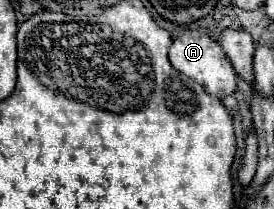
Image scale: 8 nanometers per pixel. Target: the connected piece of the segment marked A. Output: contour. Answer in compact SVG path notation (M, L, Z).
M185 28L173 40L173 44L169 48L169 60L171 60L175 70L183 72L185 76L189 76L197 84L201 84L207 94L217 96L219 100L235 94L235 90L237 90L237 72L235 72L233 64L229 62L225 50L215 40L211 40L205 32L201 32L201 30Z

